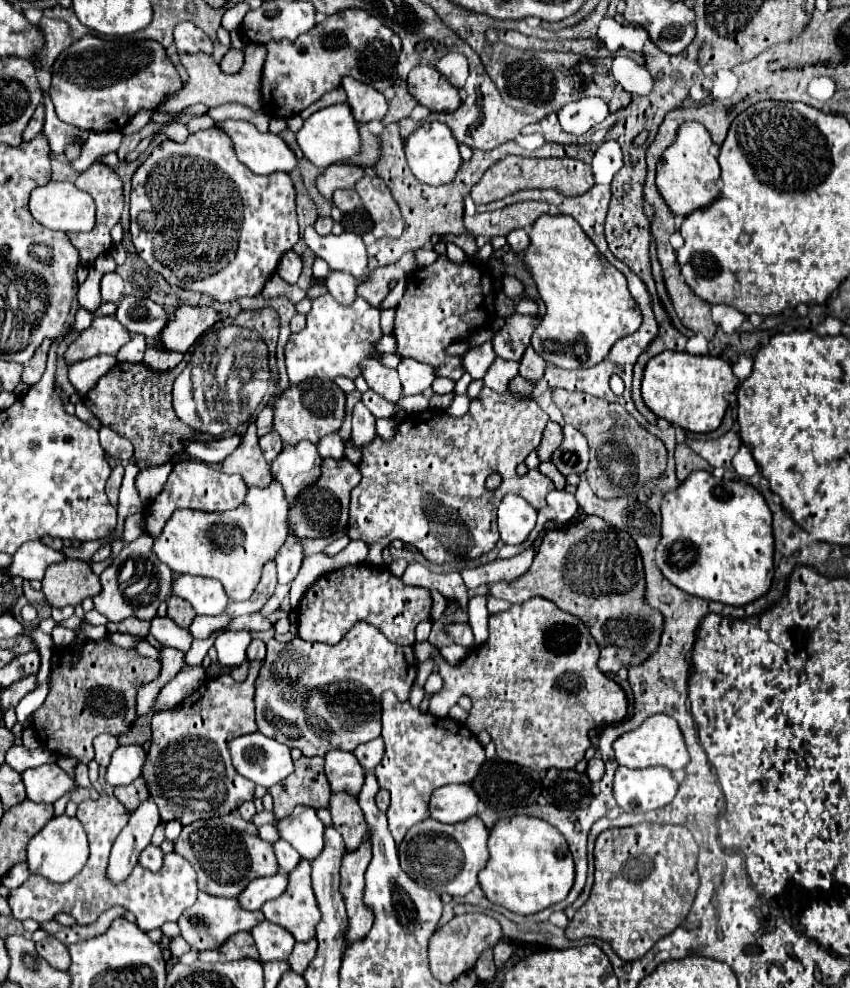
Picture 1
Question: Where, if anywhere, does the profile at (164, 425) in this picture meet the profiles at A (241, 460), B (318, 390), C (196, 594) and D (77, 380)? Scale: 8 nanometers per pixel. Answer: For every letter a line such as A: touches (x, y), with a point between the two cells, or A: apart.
A: apart
B: apart
C: apart
D: touches (98, 379)

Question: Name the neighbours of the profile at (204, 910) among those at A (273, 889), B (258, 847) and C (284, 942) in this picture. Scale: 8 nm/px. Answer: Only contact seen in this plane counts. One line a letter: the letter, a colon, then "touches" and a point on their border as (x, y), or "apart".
A: touches (245, 908)
B: touches (216, 895)
C: touches (256, 924)

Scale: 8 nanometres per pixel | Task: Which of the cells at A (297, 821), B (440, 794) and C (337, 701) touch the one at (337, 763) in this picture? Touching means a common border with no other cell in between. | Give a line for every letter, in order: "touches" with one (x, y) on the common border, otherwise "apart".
A: apart
B: apart
C: touches (338, 749)

